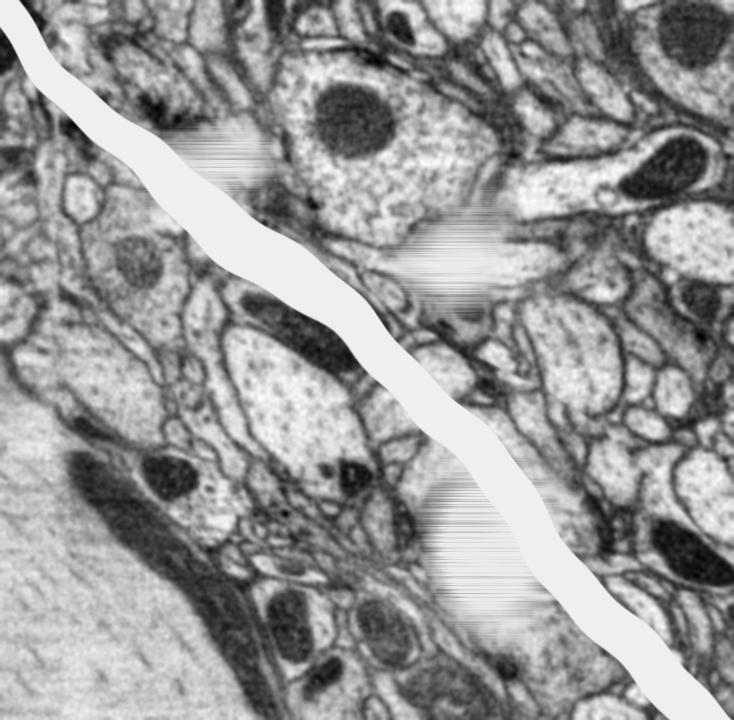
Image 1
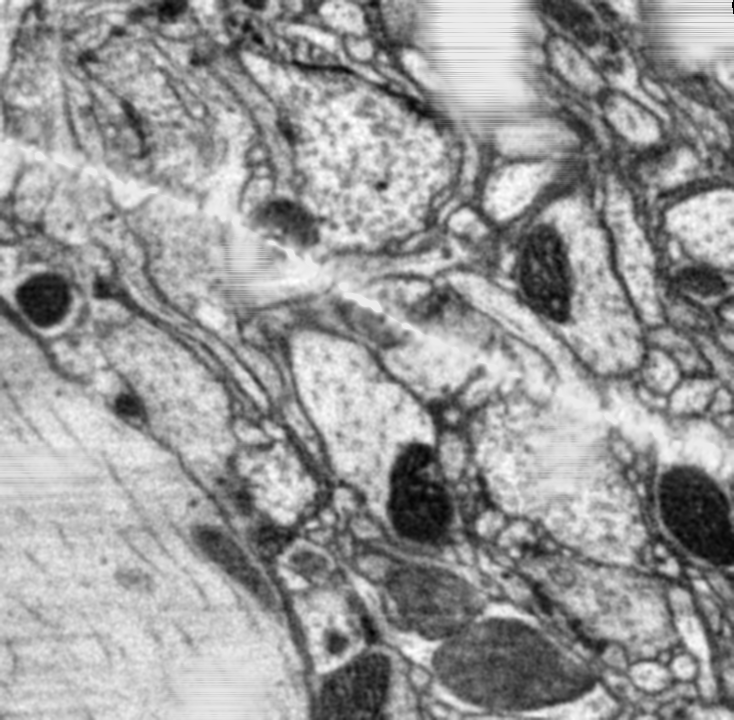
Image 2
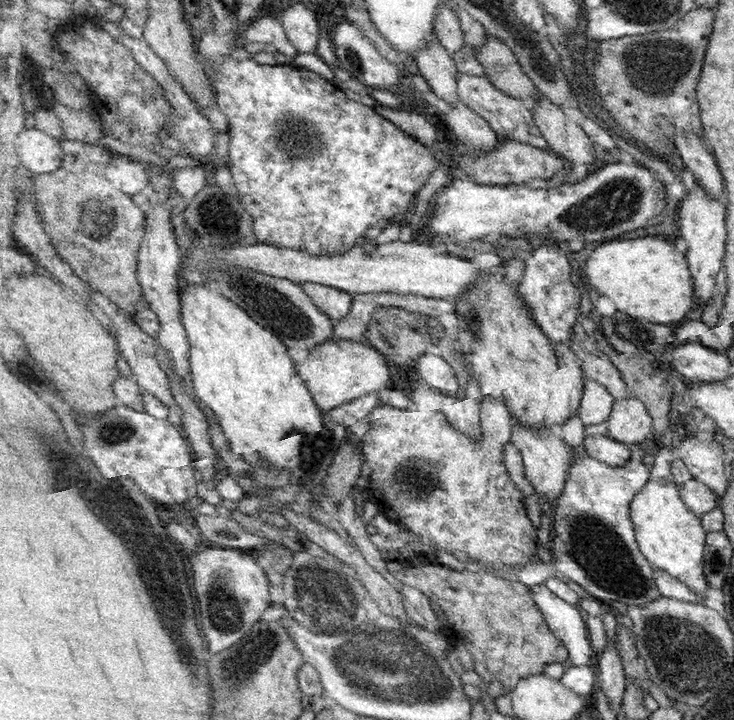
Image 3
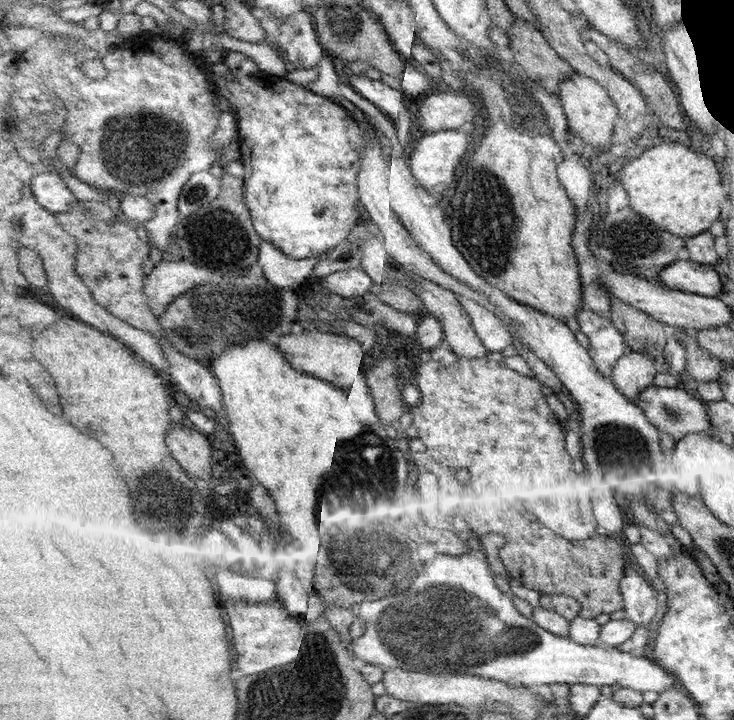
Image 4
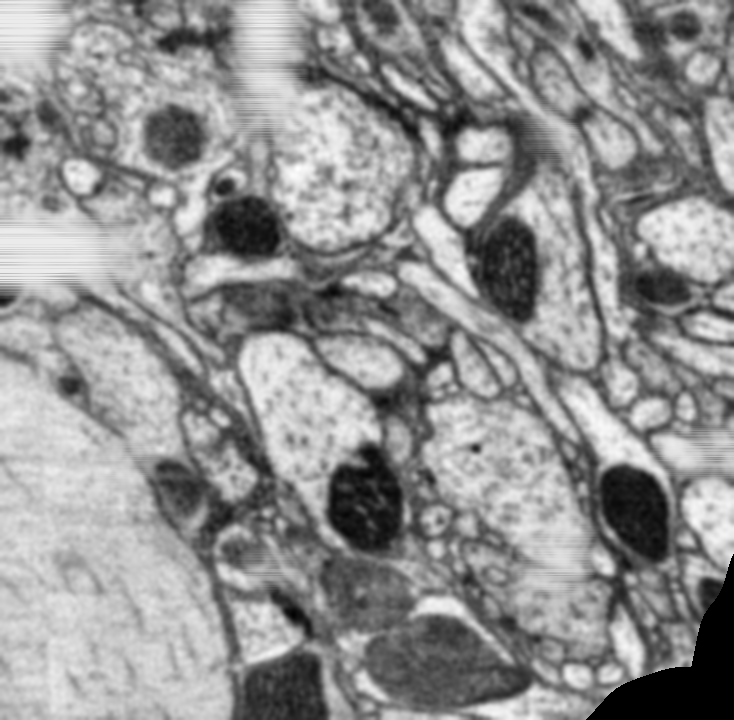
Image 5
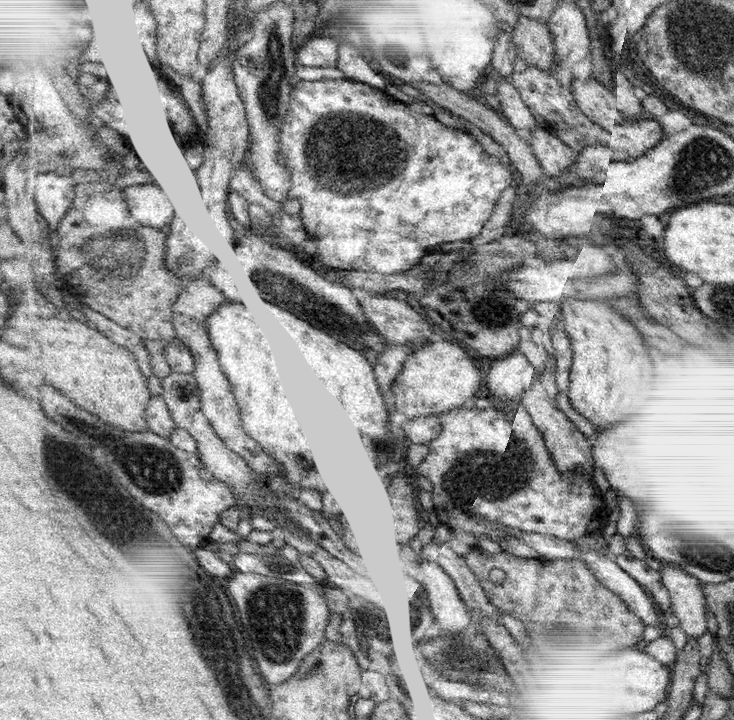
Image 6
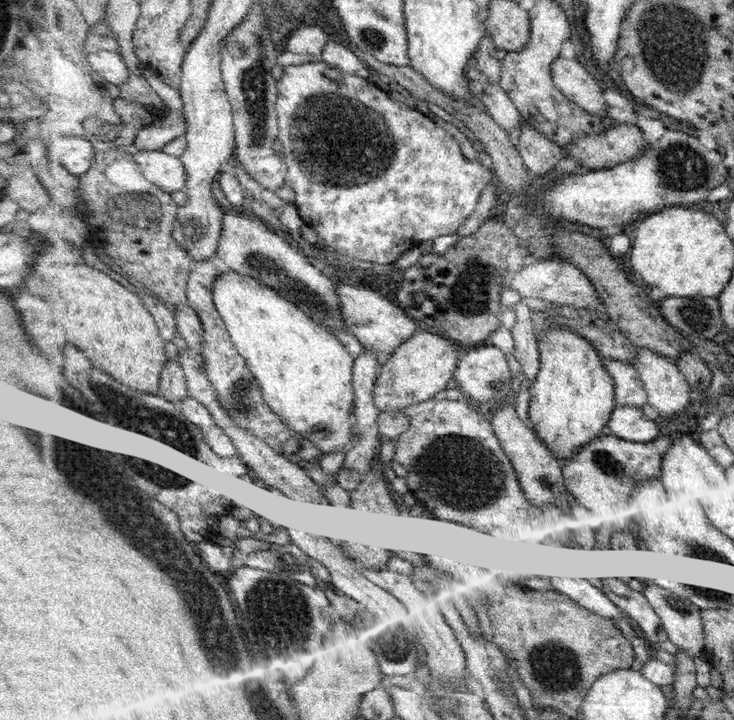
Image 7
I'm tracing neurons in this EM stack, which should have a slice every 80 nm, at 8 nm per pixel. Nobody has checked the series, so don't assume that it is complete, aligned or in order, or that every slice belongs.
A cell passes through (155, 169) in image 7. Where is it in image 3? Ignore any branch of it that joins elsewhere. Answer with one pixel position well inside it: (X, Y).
(127, 174)

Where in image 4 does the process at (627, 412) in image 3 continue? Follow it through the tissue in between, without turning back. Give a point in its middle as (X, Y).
(636, 371)

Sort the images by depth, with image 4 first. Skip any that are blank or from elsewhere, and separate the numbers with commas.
4, 5, 2, 3, 1, 6, 7

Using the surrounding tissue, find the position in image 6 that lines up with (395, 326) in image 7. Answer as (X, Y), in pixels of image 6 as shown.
(417, 333)

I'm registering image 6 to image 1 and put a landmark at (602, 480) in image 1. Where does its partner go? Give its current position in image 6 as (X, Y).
(609, 460)

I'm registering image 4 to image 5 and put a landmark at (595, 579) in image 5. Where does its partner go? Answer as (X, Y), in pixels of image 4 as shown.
(602, 536)

